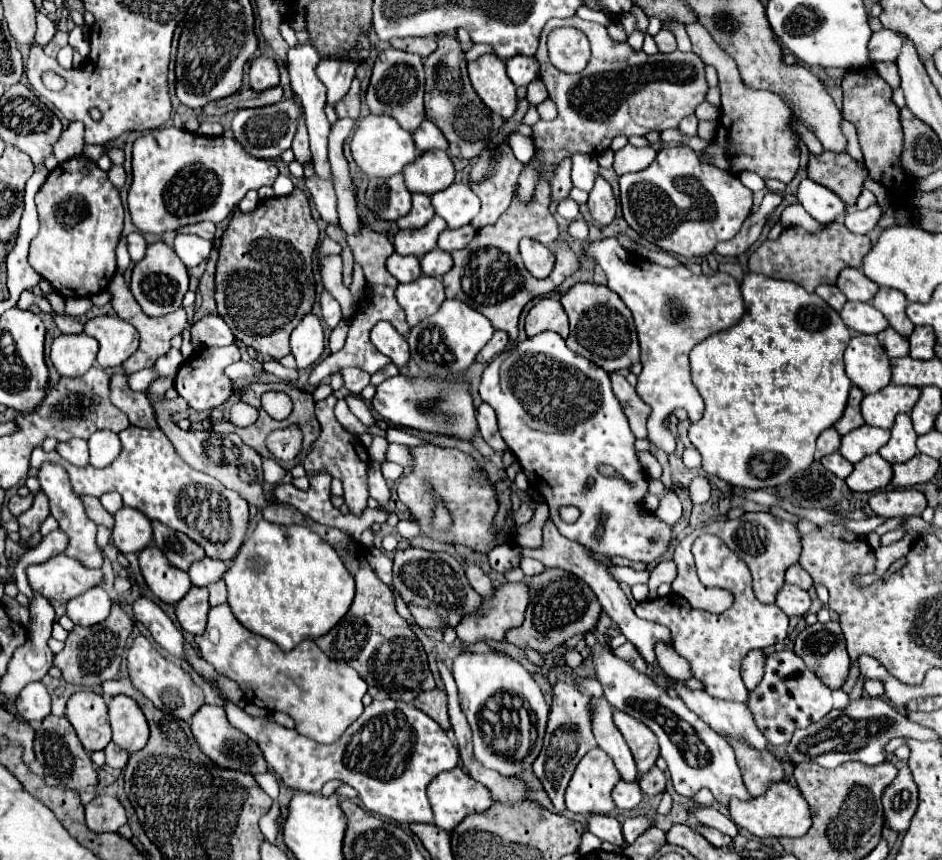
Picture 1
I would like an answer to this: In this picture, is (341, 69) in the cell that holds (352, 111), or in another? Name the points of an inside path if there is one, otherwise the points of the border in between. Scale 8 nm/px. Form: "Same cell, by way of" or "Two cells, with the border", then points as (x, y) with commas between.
Two cells, with the border (334, 108), (347, 95), (353, 79), (356, 78)

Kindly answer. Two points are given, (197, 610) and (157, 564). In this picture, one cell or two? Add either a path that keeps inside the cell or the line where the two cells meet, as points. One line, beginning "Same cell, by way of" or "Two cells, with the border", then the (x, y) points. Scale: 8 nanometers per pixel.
Two cells, with the border (174, 604), (181, 601), (181, 599), (183, 599), (183, 597), (185, 597), (185, 595), (187, 595), (187, 593), (191, 590), (191, 587), (194, 586)

